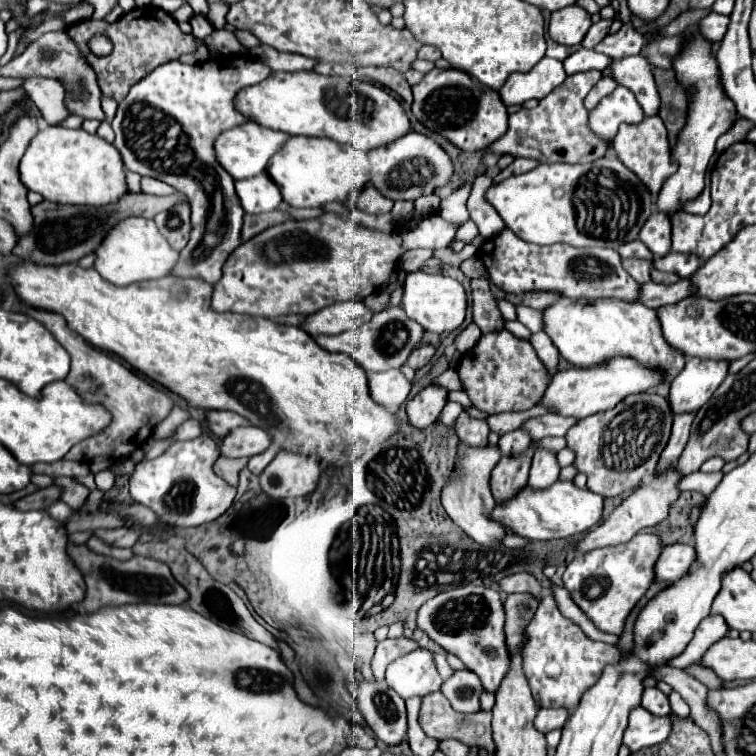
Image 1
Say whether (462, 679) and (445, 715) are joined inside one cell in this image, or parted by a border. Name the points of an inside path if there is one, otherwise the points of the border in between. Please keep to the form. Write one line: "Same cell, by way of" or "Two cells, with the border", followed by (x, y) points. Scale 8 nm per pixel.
Two cells, with the border (440, 691), (457, 712), (472, 714), (482, 711)

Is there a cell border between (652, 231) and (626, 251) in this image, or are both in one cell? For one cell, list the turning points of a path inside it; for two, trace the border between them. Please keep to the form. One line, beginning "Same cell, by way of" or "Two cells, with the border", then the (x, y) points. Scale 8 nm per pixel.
Two cells, with the border (638, 239), (641, 240), (641, 242), (643, 242), (643, 244), (645, 244), (647, 248), (649, 248), (649, 250), (653, 253), (654, 258)

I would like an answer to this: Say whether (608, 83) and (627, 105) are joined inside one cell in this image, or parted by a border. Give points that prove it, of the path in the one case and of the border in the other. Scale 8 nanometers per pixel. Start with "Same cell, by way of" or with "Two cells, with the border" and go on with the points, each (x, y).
Two cells, with the border (590, 111), (594, 110), (597, 104), (605, 96), (613, 92), (618, 85)

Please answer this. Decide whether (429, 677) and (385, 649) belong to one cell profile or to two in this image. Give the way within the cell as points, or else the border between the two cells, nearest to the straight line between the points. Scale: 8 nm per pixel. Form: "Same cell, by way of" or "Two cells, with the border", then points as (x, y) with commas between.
Two cells, with the border (384, 681), (386, 669), (393, 660), (419, 647)

